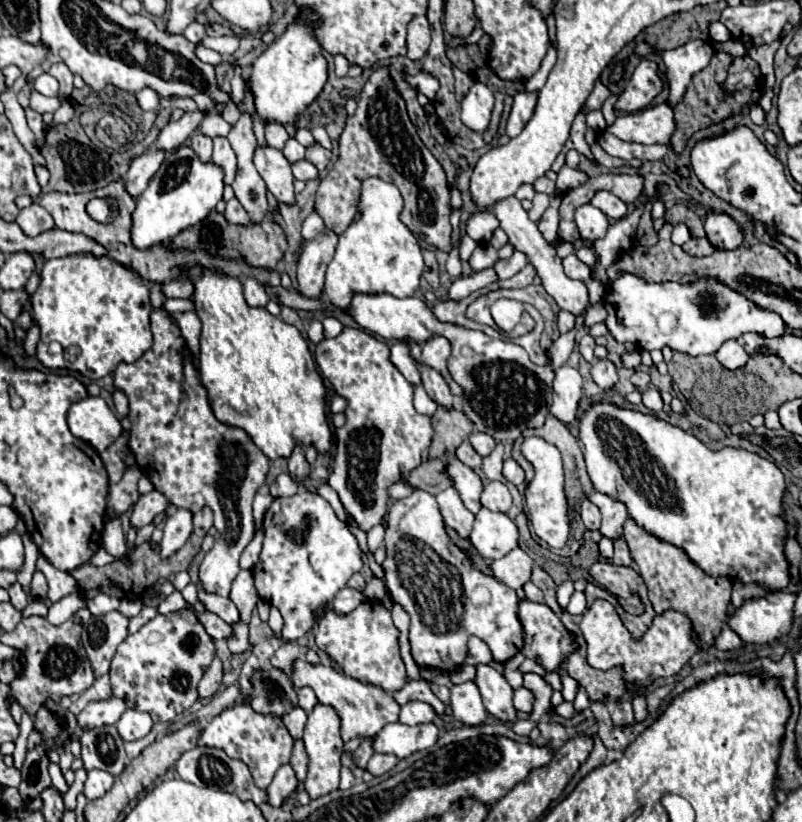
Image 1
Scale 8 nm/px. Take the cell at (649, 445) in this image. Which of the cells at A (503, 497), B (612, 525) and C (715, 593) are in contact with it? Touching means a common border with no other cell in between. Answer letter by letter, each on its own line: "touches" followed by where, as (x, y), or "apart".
A: apart
B: touches (613, 497)
C: touches (680, 547)

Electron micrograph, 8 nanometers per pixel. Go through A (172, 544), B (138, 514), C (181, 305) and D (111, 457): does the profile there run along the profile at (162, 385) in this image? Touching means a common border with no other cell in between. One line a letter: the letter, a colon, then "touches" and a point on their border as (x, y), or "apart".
A: touches (185, 508)
B: touches (163, 494)
C: touches (168, 311)
D: touches (127, 441)

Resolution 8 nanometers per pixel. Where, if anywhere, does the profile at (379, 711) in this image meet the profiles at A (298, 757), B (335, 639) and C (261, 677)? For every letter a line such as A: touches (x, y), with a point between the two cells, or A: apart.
A: apart
B: touches (364, 681)
C: touches (292, 683)

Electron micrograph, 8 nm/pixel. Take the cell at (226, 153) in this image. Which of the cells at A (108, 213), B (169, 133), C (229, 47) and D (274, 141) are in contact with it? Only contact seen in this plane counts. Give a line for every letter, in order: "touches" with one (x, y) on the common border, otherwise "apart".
A: apart
B: apart
C: apart
D: apart

